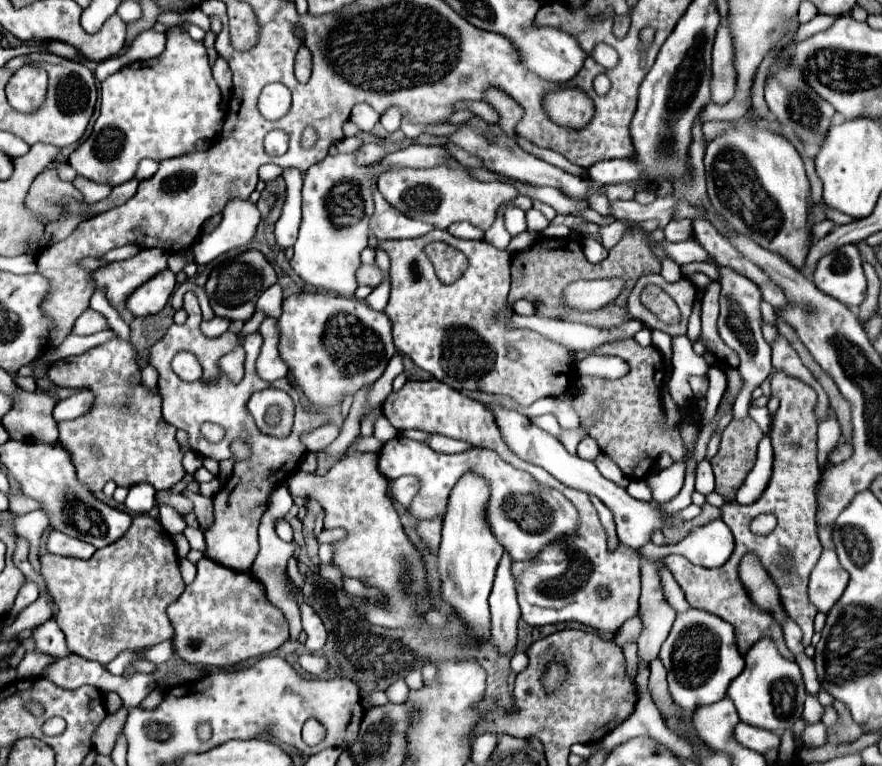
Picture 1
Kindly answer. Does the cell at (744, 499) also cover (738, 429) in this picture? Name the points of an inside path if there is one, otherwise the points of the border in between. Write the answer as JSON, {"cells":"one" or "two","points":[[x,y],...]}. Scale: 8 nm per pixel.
{"cells":"two","points":[[734,502],[739,487],[741,487],[743,481],[747,478],[747,475],[755,466],[758,444],[761,442],[764,436]]}

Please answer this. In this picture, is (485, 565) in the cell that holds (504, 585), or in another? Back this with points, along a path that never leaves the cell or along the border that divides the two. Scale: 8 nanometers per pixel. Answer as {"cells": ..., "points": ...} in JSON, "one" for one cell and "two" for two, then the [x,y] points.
{"cells":"two","points":[[490,636],[490,605],[488,604],[488,598],[492,591],[499,561],[504,552]]}

